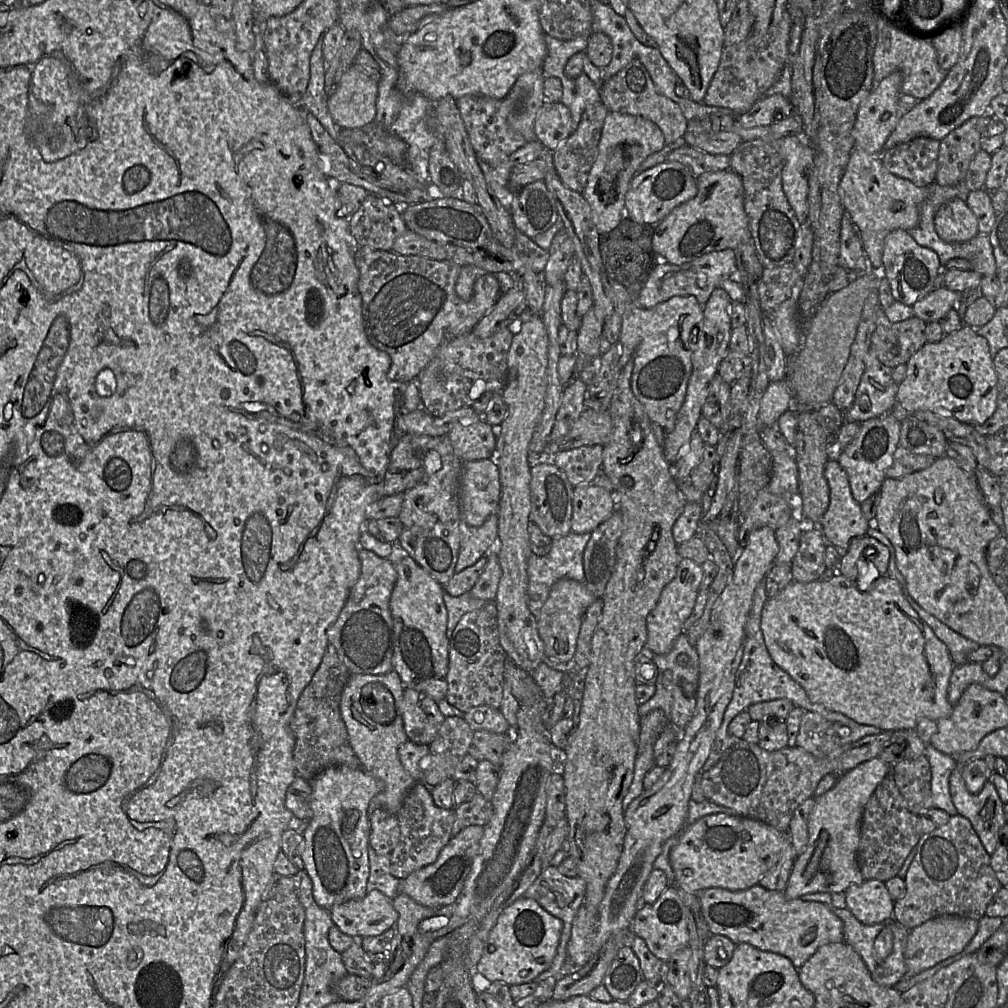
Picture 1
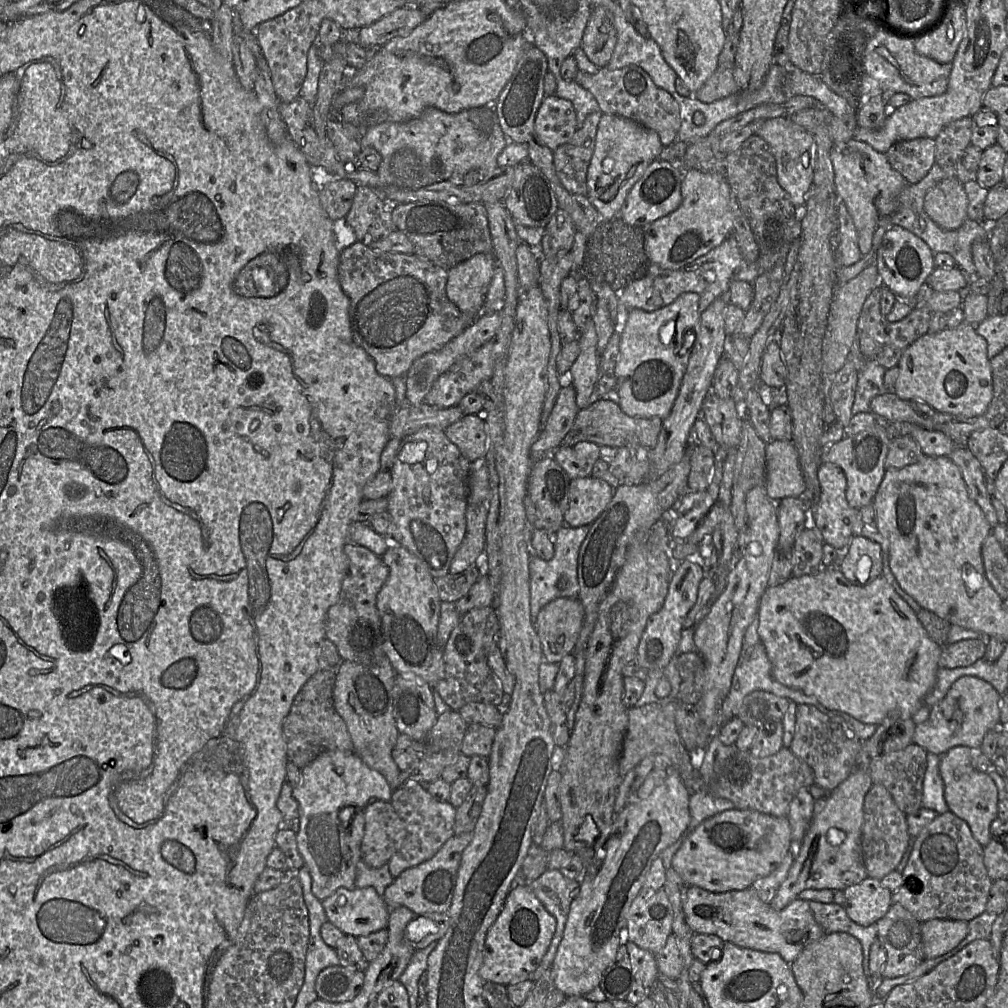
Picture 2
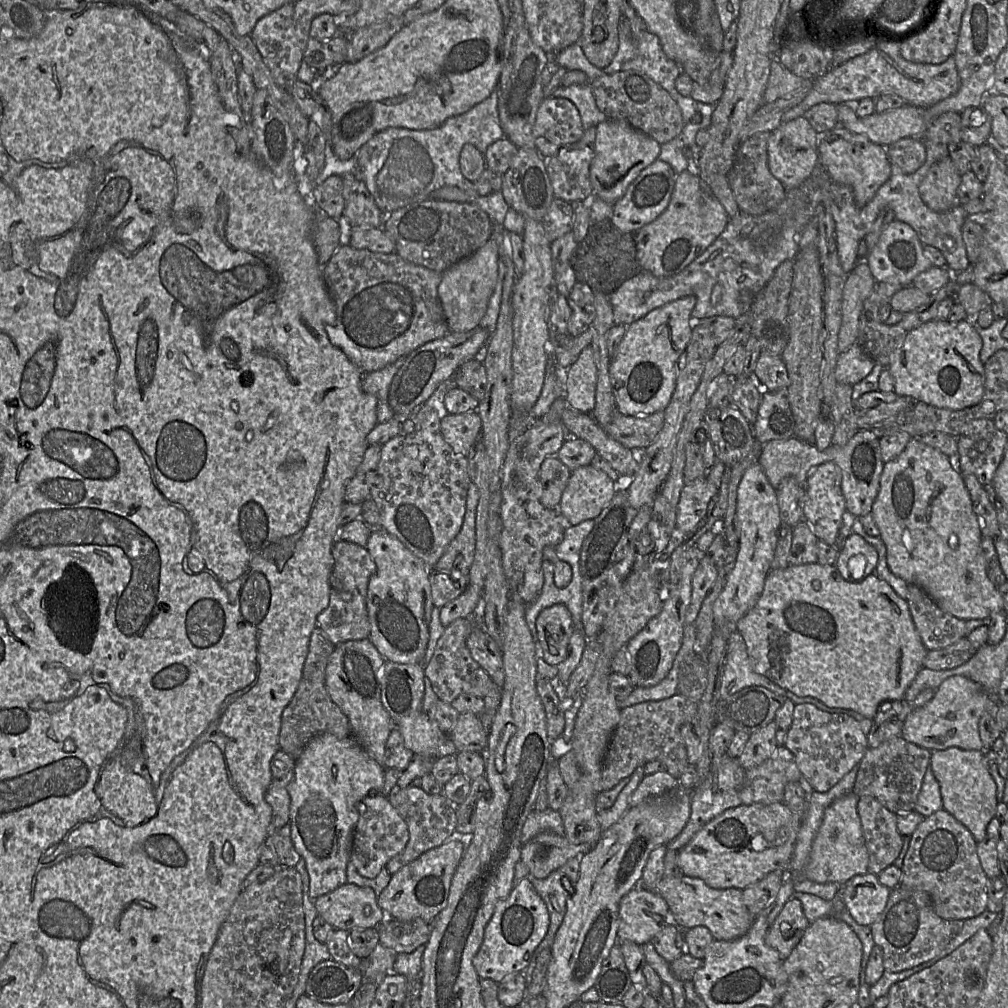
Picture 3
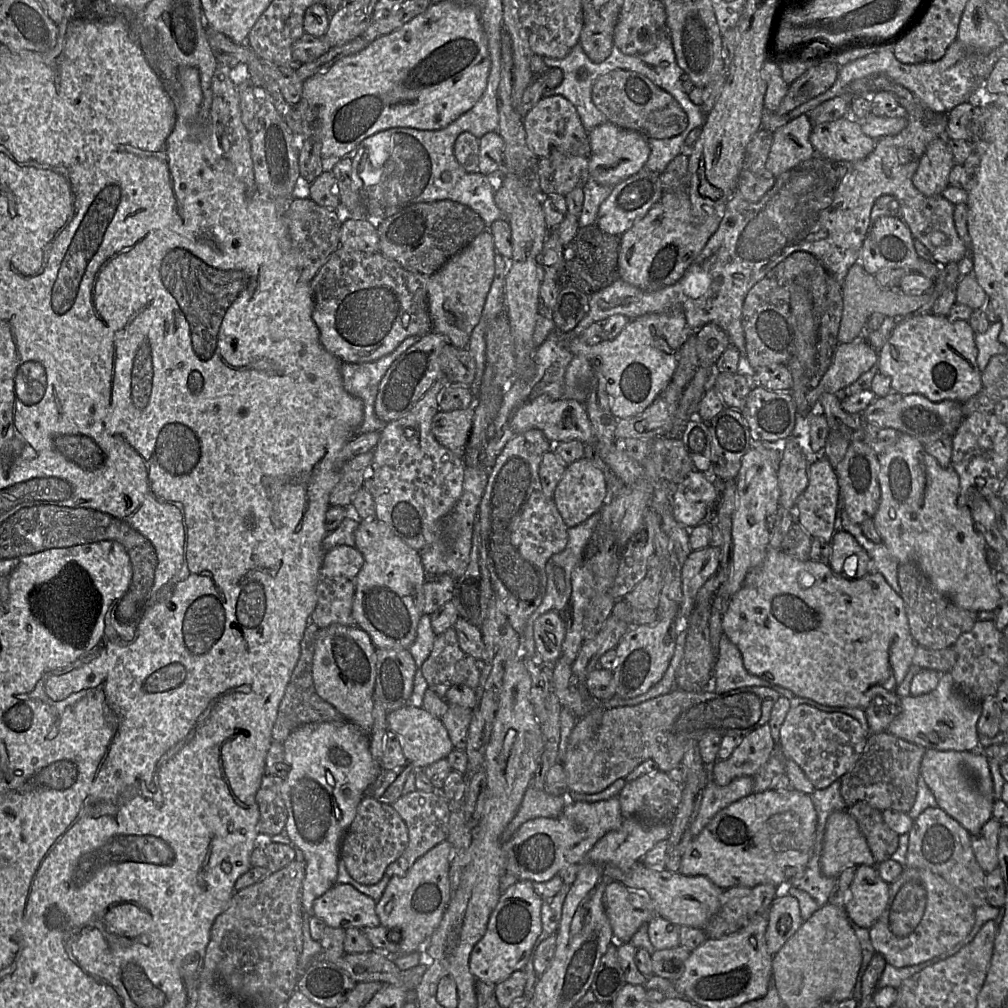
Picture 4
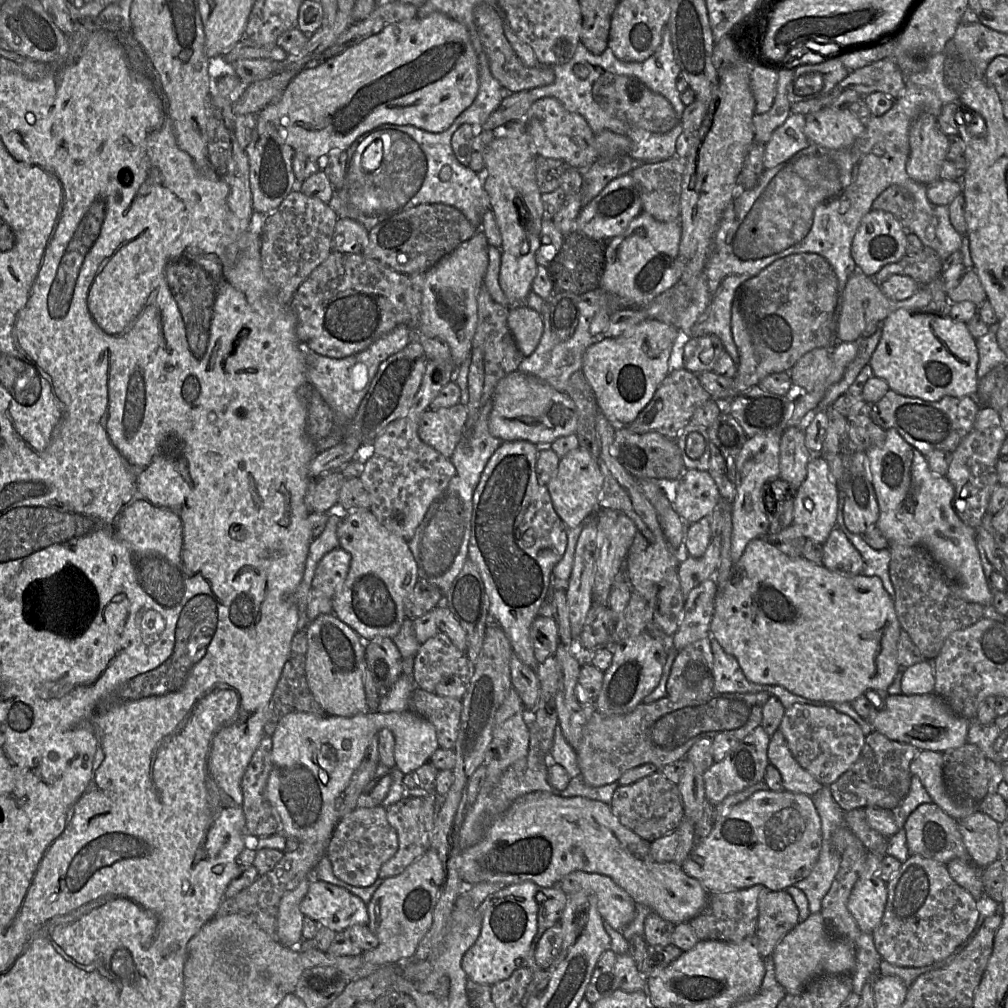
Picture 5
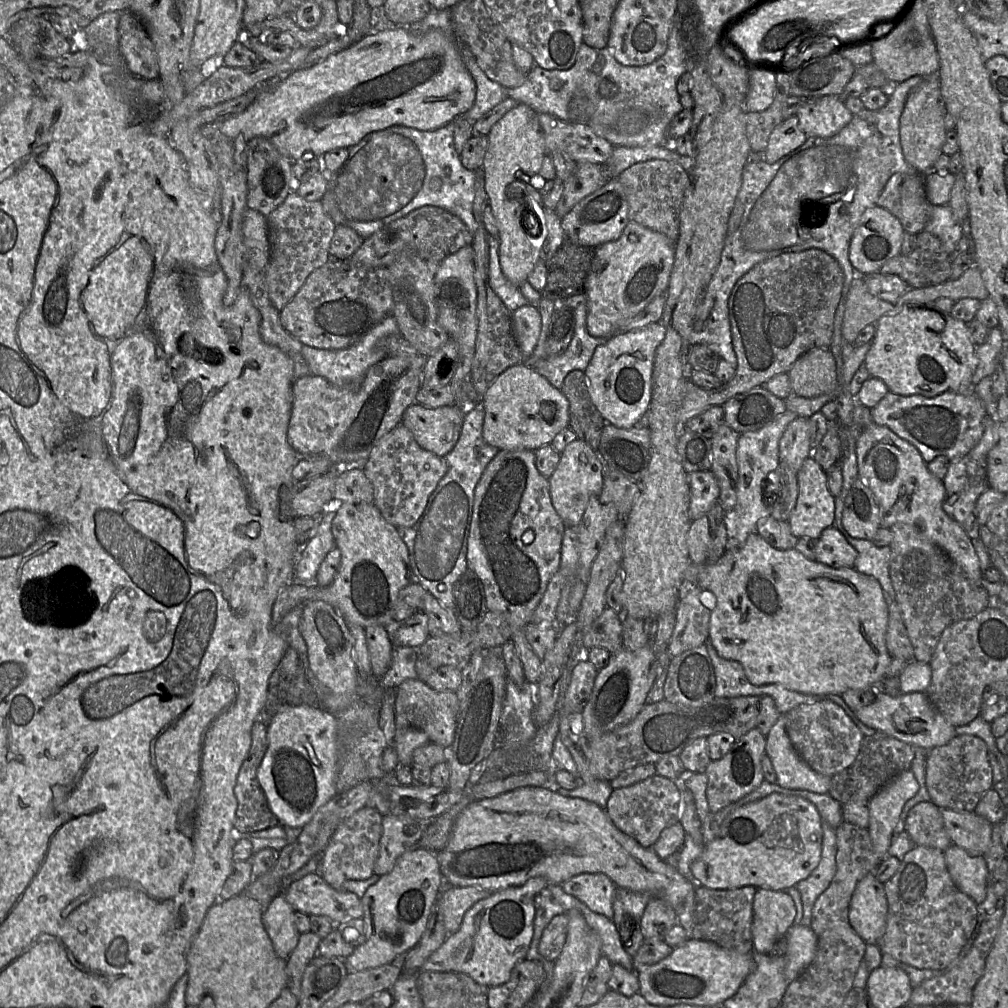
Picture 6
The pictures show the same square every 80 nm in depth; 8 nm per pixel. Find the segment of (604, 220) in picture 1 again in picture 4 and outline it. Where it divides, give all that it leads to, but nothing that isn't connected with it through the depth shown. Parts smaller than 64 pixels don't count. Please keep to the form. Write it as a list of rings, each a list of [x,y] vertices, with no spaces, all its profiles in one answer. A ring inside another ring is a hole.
[[[612,122],[601,124],[590,131],[589,141],[590,178],[601,185],[614,187],[638,173],[644,167],[650,155],[650,146],[646,136],[640,132],[619,127]]]

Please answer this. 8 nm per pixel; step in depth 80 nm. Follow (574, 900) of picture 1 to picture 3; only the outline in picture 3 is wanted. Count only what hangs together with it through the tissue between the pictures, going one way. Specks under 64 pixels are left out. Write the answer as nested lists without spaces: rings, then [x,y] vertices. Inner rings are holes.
[[[559,869],[554,870],[544,879],[531,876],[529,876],[529,879],[547,907],[550,922],[547,934],[535,950],[530,964],[524,971],[527,985],[531,983],[532,974],[536,966],[536,959],[540,952],[546,948],[552,948],[556,933],[565,916],[567,899],[575,891],[569,878],[563,876]]]

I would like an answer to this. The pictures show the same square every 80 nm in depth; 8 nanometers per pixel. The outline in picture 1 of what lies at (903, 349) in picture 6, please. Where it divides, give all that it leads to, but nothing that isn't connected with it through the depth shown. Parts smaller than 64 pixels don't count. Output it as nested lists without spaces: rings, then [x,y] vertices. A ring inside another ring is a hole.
[[[964,324],[959,330],[945,334],[938,342],[926,342],[908,360],[906,367],[905,378],[897,391],[897,402],[906,411],[929,410],[967,424],[983,423],[995,412],[998,391],[993,358],[987,339],[979,336],[971,326]]]

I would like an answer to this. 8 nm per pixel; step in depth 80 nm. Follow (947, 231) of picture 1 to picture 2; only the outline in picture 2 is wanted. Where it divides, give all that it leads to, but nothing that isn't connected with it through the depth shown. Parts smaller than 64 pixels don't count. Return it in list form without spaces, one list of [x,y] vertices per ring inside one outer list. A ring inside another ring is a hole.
[[[957,178],[939,181],[925,194],[924,209],[942,229],[959,228],[968,219],[968,200],[963,183]]]

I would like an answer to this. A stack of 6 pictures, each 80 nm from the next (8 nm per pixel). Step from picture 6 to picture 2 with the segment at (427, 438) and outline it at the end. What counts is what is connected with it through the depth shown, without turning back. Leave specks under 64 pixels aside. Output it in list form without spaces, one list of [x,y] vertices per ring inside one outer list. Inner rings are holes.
[[[465,415],[447,427],[444,433],[470,462],[485,456],[487,434],[483,416]]]

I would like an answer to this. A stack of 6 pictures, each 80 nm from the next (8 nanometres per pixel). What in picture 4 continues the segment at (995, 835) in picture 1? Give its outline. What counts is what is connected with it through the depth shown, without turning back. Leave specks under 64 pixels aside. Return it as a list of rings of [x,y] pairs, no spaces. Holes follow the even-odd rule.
[[[927,749],[921,761],[920,776],[935,796],[937,807],[959,822],[970,835],[978,834],[993,817],[994,785],[985,753]]]

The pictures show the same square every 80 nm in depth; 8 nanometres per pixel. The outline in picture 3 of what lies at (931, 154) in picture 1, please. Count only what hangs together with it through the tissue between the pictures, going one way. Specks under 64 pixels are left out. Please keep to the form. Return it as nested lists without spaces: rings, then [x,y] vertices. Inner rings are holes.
[[[903,138],[886,149],[890,163],[896,164],[905,174],[914,173],[926,160],[926,148],[919,138]]]

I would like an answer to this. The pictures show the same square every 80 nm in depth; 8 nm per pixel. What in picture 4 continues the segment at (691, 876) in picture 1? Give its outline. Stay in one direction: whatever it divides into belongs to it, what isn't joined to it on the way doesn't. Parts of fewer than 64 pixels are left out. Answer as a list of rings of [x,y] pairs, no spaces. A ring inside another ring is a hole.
[[[773,789],[751,793],[719,811],[685,851],[679,872],[686,876],[705,876],[723,890],[732,887],[754,887],[771,884],[777,888],[789,886],[793,878],[801,877],[812,856],[817,826],[817,813],[811,795],[796,790]]]

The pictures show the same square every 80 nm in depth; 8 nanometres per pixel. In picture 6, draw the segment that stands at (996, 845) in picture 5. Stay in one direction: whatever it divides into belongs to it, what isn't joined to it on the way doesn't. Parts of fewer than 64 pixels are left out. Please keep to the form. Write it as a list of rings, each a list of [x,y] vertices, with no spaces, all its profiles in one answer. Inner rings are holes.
[[[941,809],[944,826],[953,844],[972,856],[984,856],[991,846],[993,824],[974,811]]]

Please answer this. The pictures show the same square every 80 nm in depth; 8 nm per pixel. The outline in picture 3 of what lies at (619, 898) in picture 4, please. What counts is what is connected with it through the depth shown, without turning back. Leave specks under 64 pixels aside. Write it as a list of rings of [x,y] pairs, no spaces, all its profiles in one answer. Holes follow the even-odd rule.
[[[638,886],[619,904],[618,942],[651,942],[666,923],[673,923],[667,902],[656,892]]]

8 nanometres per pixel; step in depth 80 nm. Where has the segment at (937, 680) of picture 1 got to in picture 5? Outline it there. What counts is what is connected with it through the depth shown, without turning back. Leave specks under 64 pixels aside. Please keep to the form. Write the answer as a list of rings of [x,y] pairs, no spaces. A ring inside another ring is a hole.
[[[765,538],[751,540],[741,558],[733,564],[731,574],[720,586],[715,597],[714,614],[709,634],[721,645],[723,650],[734,656],[745,677],[763,685],[779,685],[798,696],[814,701],[849,703],[870,689],[887,690],[900,670],[897,660],[897,643],[901,632],[894,600],[885,590],[882,580],[877,576],[846,575],[829,570],[824,565],[815,564],[804,557],[791,557],[770,544]]]

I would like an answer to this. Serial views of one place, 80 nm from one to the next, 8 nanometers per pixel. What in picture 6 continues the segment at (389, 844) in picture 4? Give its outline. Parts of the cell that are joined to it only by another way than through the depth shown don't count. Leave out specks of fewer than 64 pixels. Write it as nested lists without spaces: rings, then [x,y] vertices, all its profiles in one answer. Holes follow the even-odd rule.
[[[369,807],[362,808],[347,818],[332,836],[315,873],[339,891],[344,891],[346,881],[370,878],[374,874],[373,867],[379,853],[382,822],[380,812]]]

